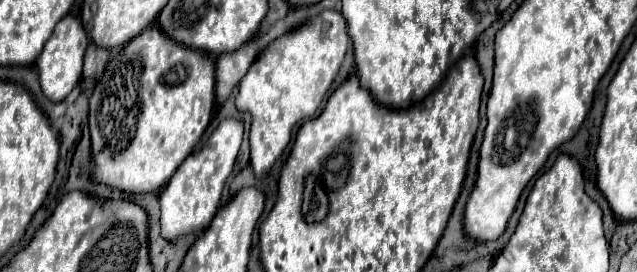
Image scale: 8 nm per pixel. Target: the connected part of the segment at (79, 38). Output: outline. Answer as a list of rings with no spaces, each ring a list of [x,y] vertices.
[[[65,16],[57,22],[51,38],[47,40],[41,56],[37,58],[37,70],[39,70],[39,82],[43,88],[43,94],[53,100],[61,102],[81,80],[81,70],[83,70],[83,54],[89,46],[89,36],[83,30],[83,24],[77,16]]]

